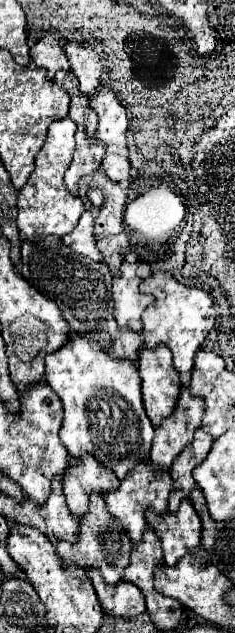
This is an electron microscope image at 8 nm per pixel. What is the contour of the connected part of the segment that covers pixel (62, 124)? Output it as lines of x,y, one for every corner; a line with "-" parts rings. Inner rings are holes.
61,118
49,126
47,142
35,158
35,170
31,172
27,184
19,190
17,226
23,240
35,240
39,236
65,236
75,228
79,216
85,210
83,202
71,196
63,186
63,174
75,152
75,132
77,126
71,118

